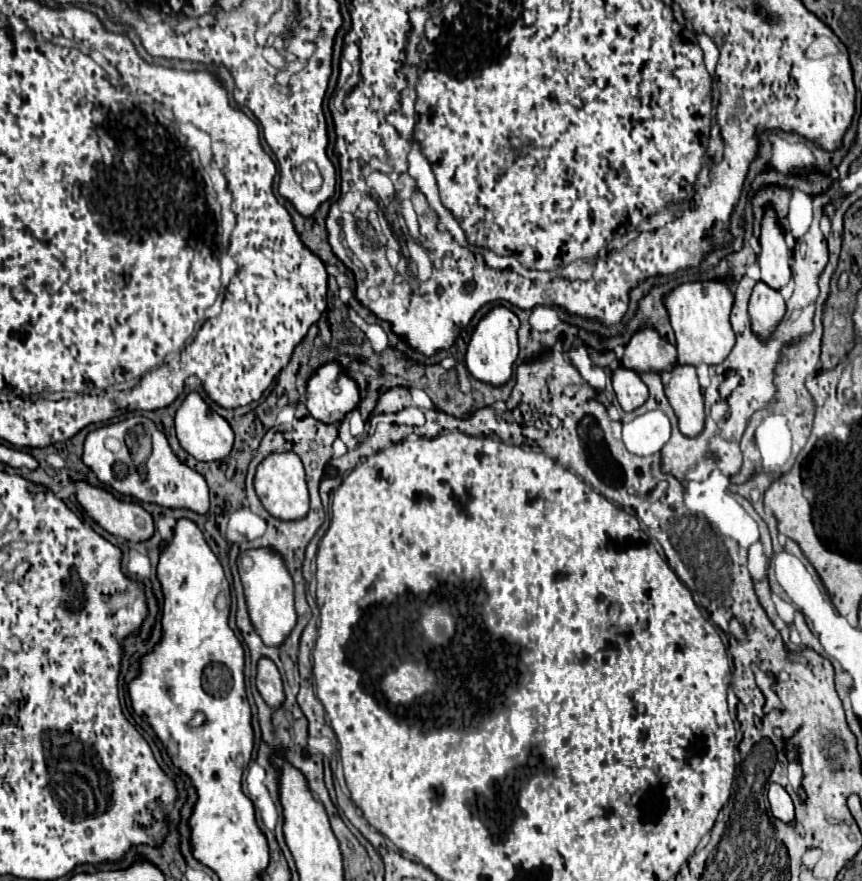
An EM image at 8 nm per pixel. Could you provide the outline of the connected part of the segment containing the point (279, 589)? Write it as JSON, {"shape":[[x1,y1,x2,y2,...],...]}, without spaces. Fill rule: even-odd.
{"shape":[[268,546,252,548,246,552,240,552,238,572,242,578,250,618,252,618,258,634,262,636,264,644,276,644,276,646,282,644,296,624,294,584,292,584,292,576,286,568,284,558,280,558,280,554,272,554,272,550,268,550]]}

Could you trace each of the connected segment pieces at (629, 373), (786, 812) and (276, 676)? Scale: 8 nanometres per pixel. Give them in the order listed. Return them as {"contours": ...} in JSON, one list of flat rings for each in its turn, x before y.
{"contours":[[[618,366,616,370,612,370,612,386,622,410,626,412,642,406,648,398,648,388,640,380,640,374,630,368]],[[772,784,770,786,768,800,770,800,770,808,772,808,774,818,782,820,784,824,792,824,794,822,794,804,792,804,792,798,788,796,788,792,780,784]],[[262,656,258,660,258,674,256,674,256,688,260,696,266,700,270,708,278,708,284,702,284,692,282,692,282,678,276,668,276,664]]]}

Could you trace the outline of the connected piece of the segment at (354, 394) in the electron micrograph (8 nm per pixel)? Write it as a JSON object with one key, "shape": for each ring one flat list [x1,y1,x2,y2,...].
{"shape":[[338,362,320,366,306,386,306,408,322,422,340,422,358,406,360,390]]}

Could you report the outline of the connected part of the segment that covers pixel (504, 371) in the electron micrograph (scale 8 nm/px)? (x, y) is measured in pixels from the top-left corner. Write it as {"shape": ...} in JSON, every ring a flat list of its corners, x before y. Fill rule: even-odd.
{"shape":[[494,306,486,316,480,318,480,322,470,338,466,358,464,358,468,370,474,378,494,384,494,386,508,382,508,378,512,376,512,370,514,370,514,360,518,356,518,340,516,340,518,328,520,328,518,316,506,306]]}

